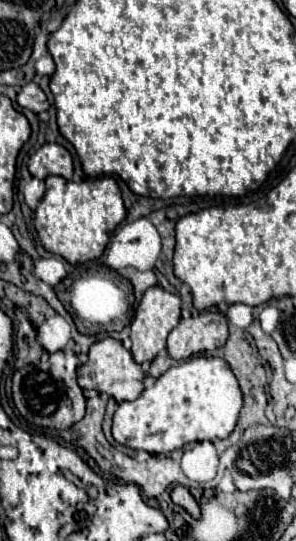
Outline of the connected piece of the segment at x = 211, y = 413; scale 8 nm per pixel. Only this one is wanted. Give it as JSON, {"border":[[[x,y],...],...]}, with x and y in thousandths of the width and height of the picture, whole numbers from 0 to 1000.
{"border":[[[652,660],[551,689],[456,741],[416,741],[382,767],[382,808],[422,826],[503,837],[578,837],[645,815],[740,815],[780,804],[814,741],[814,719],[753,664]]]}

